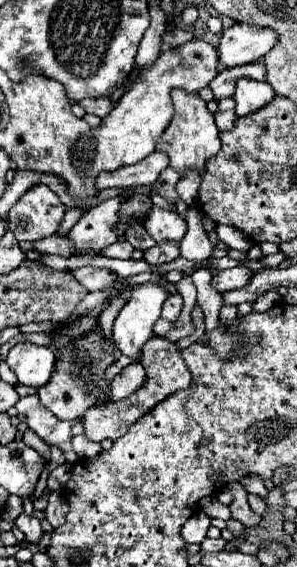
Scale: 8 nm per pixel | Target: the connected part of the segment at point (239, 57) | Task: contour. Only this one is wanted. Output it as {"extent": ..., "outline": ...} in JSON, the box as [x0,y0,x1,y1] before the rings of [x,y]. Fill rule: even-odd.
{"extent":[218,23,278,67],"outline":[[[234,23],[222,33],[218,57],[222,67],[238,67],[254,63],[268,53],[278,41],[278,33],[268,27]]]}

